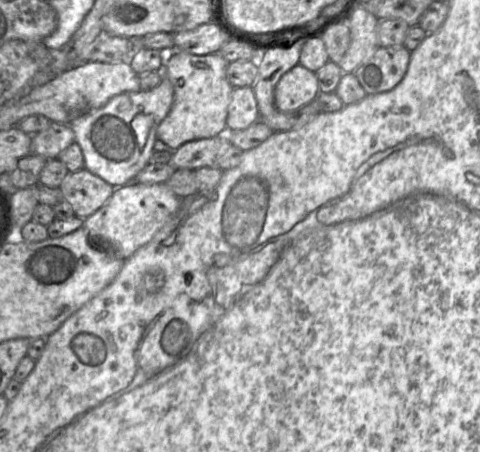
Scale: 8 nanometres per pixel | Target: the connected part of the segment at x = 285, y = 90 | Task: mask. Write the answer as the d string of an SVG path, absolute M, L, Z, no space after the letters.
M295 65L279 80L275 88L275 107L281 112L295 111L319 95L316 73Z

